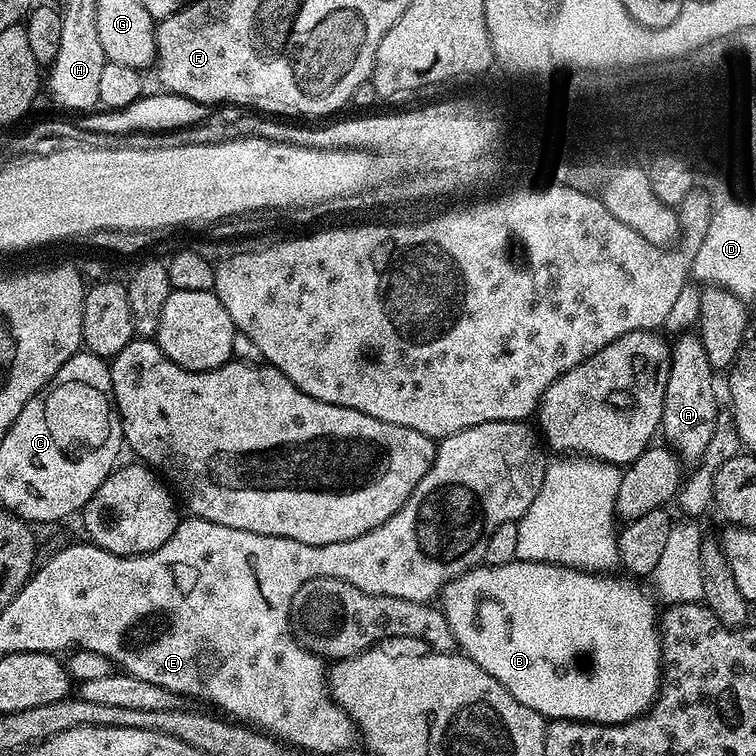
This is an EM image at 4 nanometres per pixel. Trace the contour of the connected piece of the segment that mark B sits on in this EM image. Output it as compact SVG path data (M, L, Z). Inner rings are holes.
M512 560L509 564L488 564L471 568L457 578L451 580L443 590L442 611L449 620L450 630L458 645L459 651L473 660L486 674L490 674L522 706L530 706L530 710L537 712L539 716L553 720L579 720L585 724L627 724L638 716L643 716L656 702L662 687L662 632L658 627L658 612L656 616L656 604L653 593L639 588L639 583L631 579L619 580L616 574L597 574L586 572L578 568L564 568L560 564L547 564L534 560Z

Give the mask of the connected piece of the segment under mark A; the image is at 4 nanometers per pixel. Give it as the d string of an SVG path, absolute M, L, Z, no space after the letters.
M699 335L684 336L677 344L673 343L670 348L670 359L672 365L668 371L668 381L666 382L666 394L664 395L664 413L662 414L662 436L665 436L667 447L679 457L681 461L692 460L699 462L703 458L703 451L706 450L707 443L714 431L715 418L718 411L716 405L716 388L712 385L714 369L710 366L710 358L706 356L706 350Z

